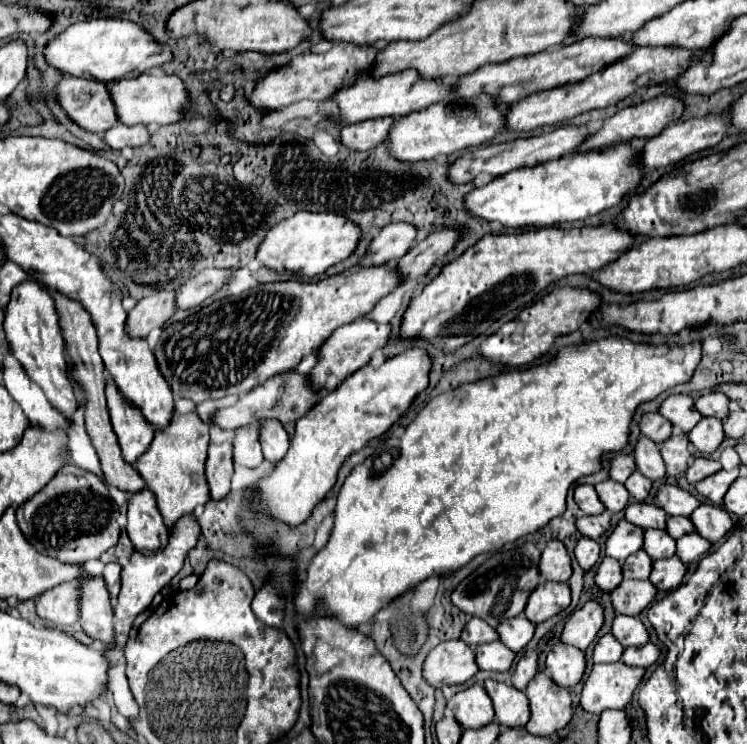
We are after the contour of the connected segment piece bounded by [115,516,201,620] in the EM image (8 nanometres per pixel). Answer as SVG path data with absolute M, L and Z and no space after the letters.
M183 516L183 520L179 520L175 524L173 536L169 538L167 548L163 548L163 552L159 552L159 556L143 556L141 552L133 552L129 564L121 572L121 592L119 592L117 606L115 606L117 620L135 618L143 610L149 608L155 594L159 594L171 582L171 578L181 570L183 560L187 558L187 552L191 548L195 548L195 544L199 542L199 534L201 534L201 530L199 530L197 520L193 516Z

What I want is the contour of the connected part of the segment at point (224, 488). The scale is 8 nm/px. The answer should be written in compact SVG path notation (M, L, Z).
M209 444L209 458L207 458L207 482L213 500L221 500L229 494L231 476L233 476L233 460L231 460L231 444Z

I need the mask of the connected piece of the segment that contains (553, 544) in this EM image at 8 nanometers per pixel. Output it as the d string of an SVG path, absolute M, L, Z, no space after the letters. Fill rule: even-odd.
M559 540L547 542L539 560L539 576L543 580L567 582L571 576L571 558Z

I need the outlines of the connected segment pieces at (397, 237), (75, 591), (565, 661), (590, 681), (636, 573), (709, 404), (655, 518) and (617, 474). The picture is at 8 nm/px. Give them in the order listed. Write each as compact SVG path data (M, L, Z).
M403 222L389 224L377 234L377 238L373 238L373 242L367 248L365 258L359 264L369 262L377 266L377 264L387 264L387 262L397 262L407 254L415 236L417 236L417 230L411 224L403 224Z
M59 584L37 598L37 614L57 626L73 626L79 620L79 588L75 584Z
M557 642L545 658L545 668L557 686L575 686L585 672L585 654L563 642Z
M621 660L615 664L595 664L581 692L581 708L589 714L623 710L641 684L643 674L643 668L631 668Z
M639 550L635 554L631 554L625 562L623 562L623 578L635 578L635 580L645 580L651 574L651 558Z
M711 392L711 394L705 394L705 396L701 396L701 398L695 400L695 408L697 408L697 410L701 412L701 416L705 416L705 418L707 418L707 416L715 416L715 418L719 418L719 420L725 420L727 414L729 414L727 406L729 406L727 396L719 394L719 392Z
M637 502L629 504L625 508L625 520L647 530L647 528L665 528L667 514L661 508L655 508L655 504L647 502Z
M617 454L615 458L611 458L609 462L609 478L615 482L625 482L627 476L631 476L631 472L635 472L635 464L631 460L631 456L625 454Z

